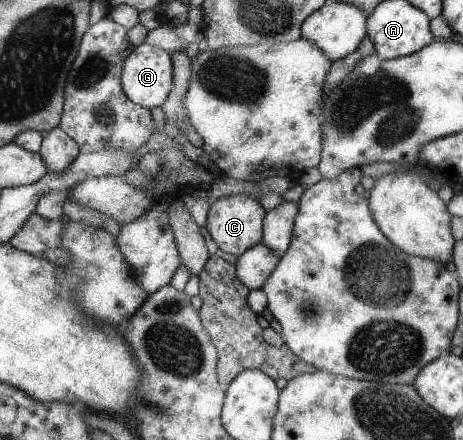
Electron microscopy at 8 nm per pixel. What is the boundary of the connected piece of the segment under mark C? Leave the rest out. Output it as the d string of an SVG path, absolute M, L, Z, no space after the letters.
M230 194L213 200L206 213L205 228L217 247L225 253L241 256L262 240L262 220L266 215L257 198L247 194Z

